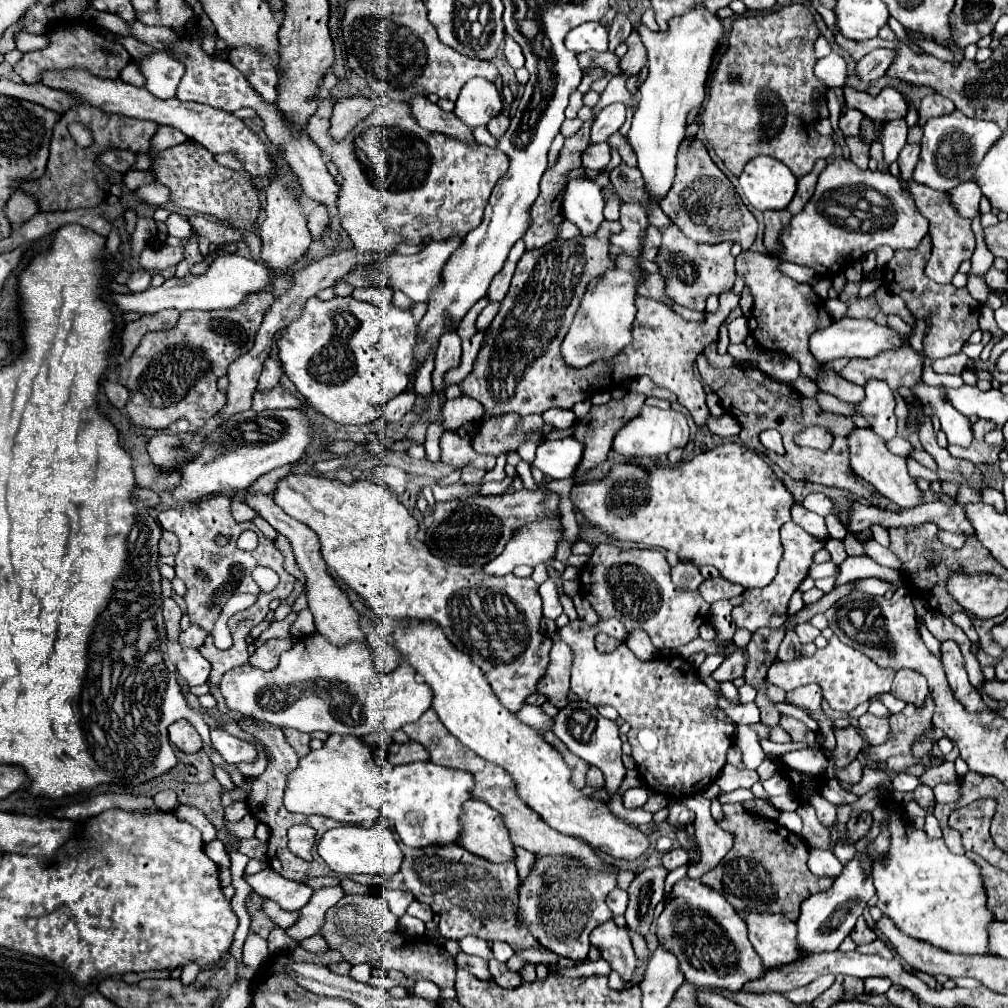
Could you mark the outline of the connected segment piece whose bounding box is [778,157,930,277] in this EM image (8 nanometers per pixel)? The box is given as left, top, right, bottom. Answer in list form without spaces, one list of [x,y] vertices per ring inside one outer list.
[[[840,157],[822,171],[822,175],[818,177],[816,193],[806,203],[804,211],[792,217],[790,227],[782,231],[780,241],[784,245],[784,253],[780,253],[778,257],[782,261],[806,265],[822,277],[836,275],[838,271],[842,271],[842,267],[848,267],[852,261],[862,259],[876,247],[888,245],[892,249],[914,249],[922,241],[922,237],[928,235],[928,225],[930,223],[918,213],[910,193],[900,185],[898,179],[888,173],[888,169],[858,171],[852,161]]]

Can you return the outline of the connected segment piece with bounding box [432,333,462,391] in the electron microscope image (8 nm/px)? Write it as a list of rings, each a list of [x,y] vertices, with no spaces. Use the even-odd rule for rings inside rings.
[[[444,333],[442,339],[440,339],[440,347],[436,351],[436,367],[432,371],[432,383],[434,383],[434,389],[438,391],[444,383],[444,373],[450,369],[450,367],[456,367],[460,365],[460,355],[462,355],[462,349],[460,349],[460,337],[456,333]]]

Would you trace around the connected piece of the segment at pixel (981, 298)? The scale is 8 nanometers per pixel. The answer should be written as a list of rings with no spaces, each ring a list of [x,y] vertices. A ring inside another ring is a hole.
[[[968,275],[968,285],[966,285],[966,289],[970,291],[970,295],[980,303],[980,305],[986,305],[986,301],[988,301],[988,295],[990,295],[990,289],[988,289],[988,285],[984,283],[984,279],[980,279],[980,277],[976,277],[976,275]]]

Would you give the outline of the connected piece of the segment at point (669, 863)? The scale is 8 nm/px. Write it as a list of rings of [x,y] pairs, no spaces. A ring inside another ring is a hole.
[[[680,847],[670,849],[670,851],[666,851],[666,853],[662,855],[662,865],[664,865],[668,871],[672,871],[672,869],[676,869],[676,867],[682,867],[682,865],[686,865],[686,863],[688,863],[688,855],[686,855],[686,851],[680,849]]]

